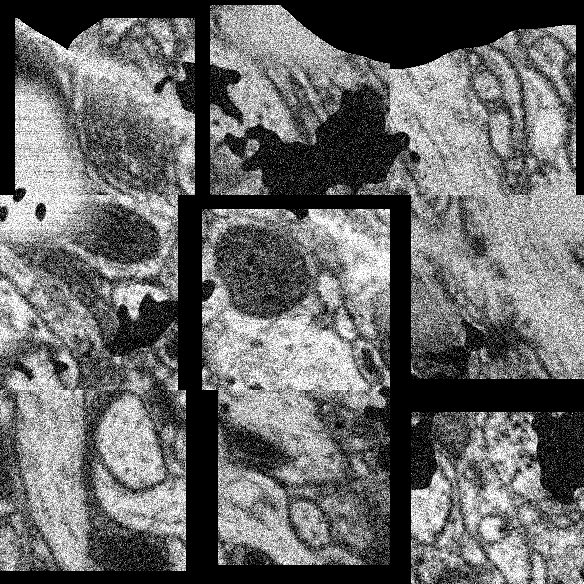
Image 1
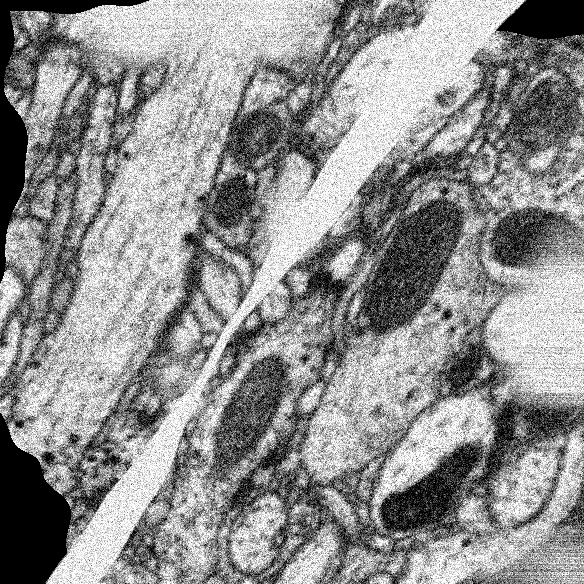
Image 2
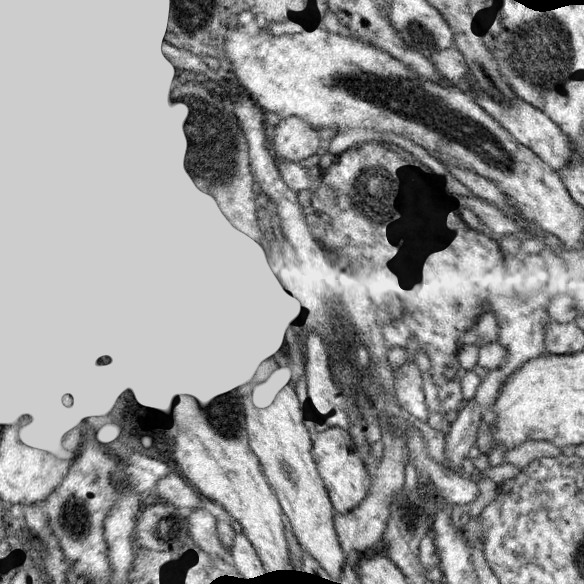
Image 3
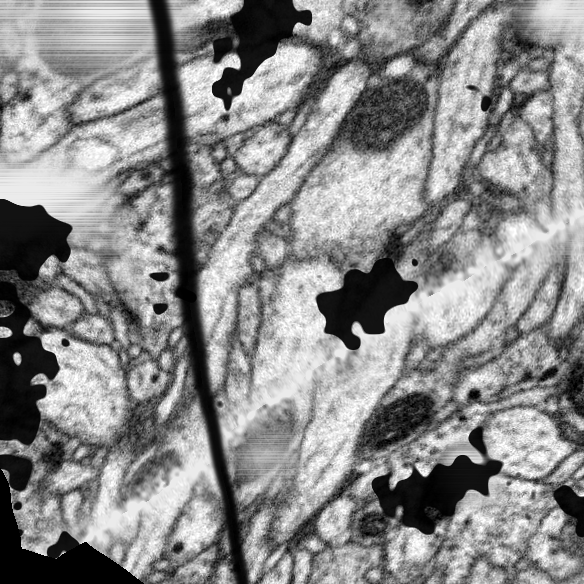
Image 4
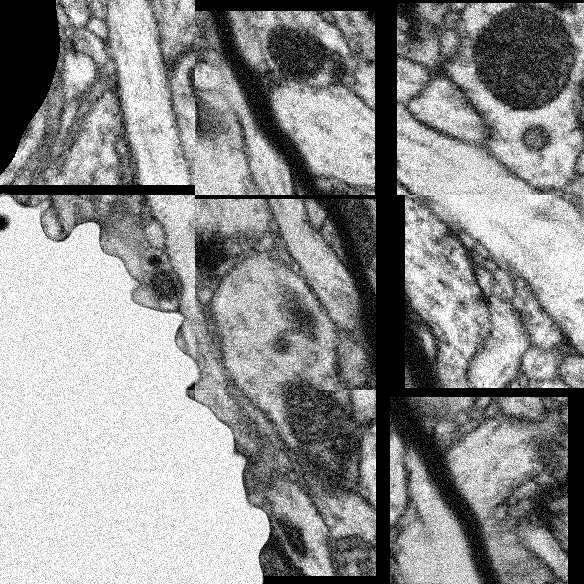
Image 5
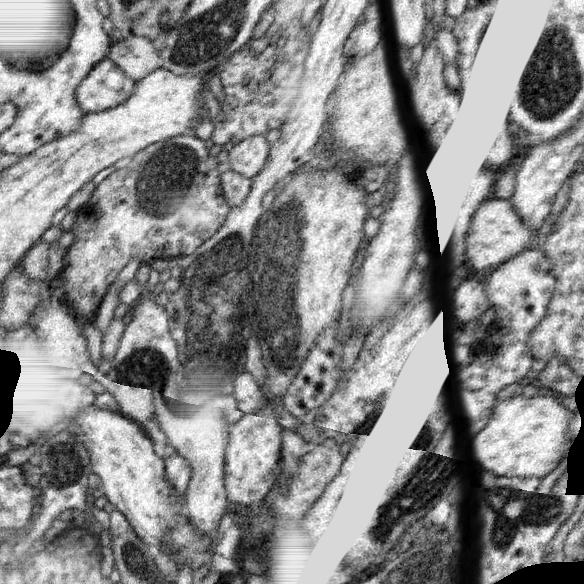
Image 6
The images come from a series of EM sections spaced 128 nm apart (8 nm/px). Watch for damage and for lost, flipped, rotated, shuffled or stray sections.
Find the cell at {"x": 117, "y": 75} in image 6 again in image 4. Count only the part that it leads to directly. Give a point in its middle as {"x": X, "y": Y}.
{"x": 111, "y": 96}

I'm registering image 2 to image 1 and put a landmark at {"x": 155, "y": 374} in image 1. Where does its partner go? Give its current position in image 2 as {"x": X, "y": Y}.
{"x": 477, "y": 406}

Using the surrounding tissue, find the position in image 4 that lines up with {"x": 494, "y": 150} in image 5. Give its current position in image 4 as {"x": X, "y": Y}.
{"x": 98, "y": 115}

